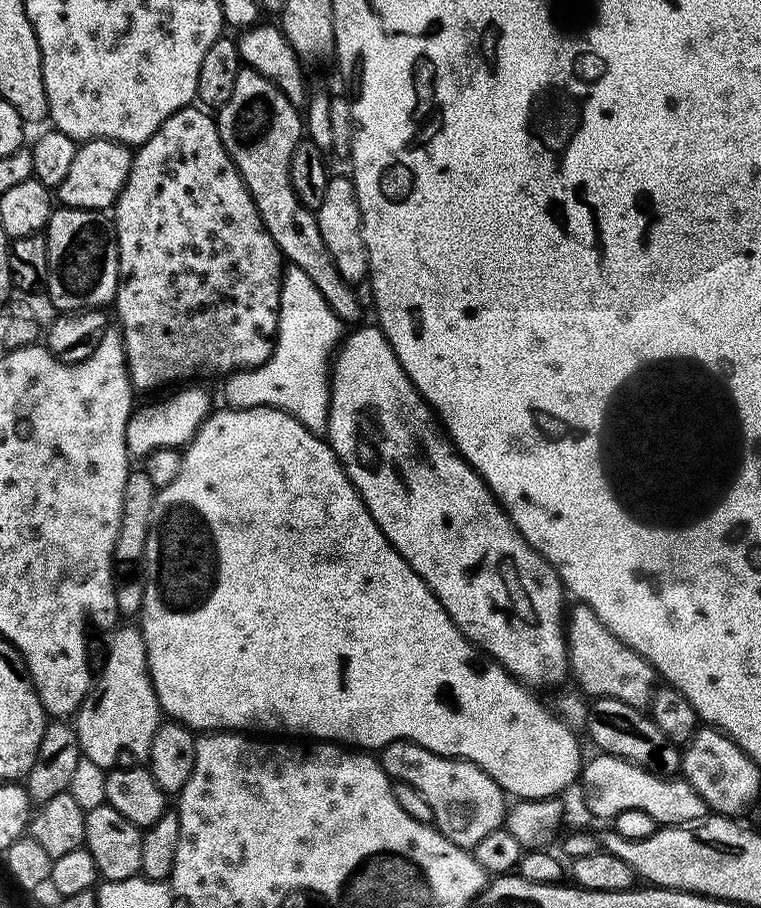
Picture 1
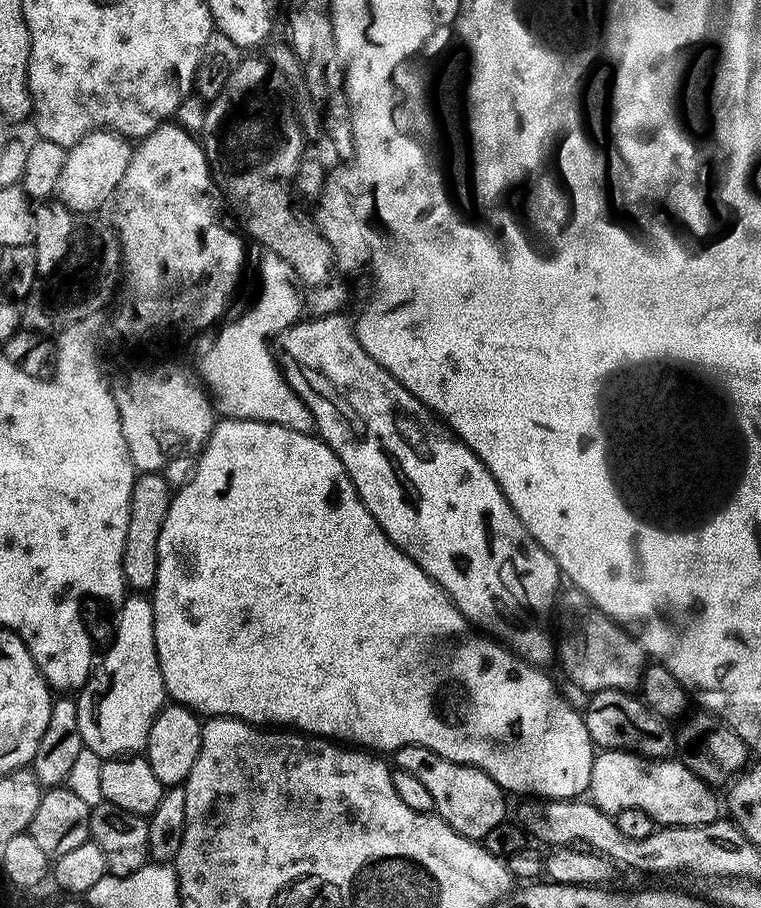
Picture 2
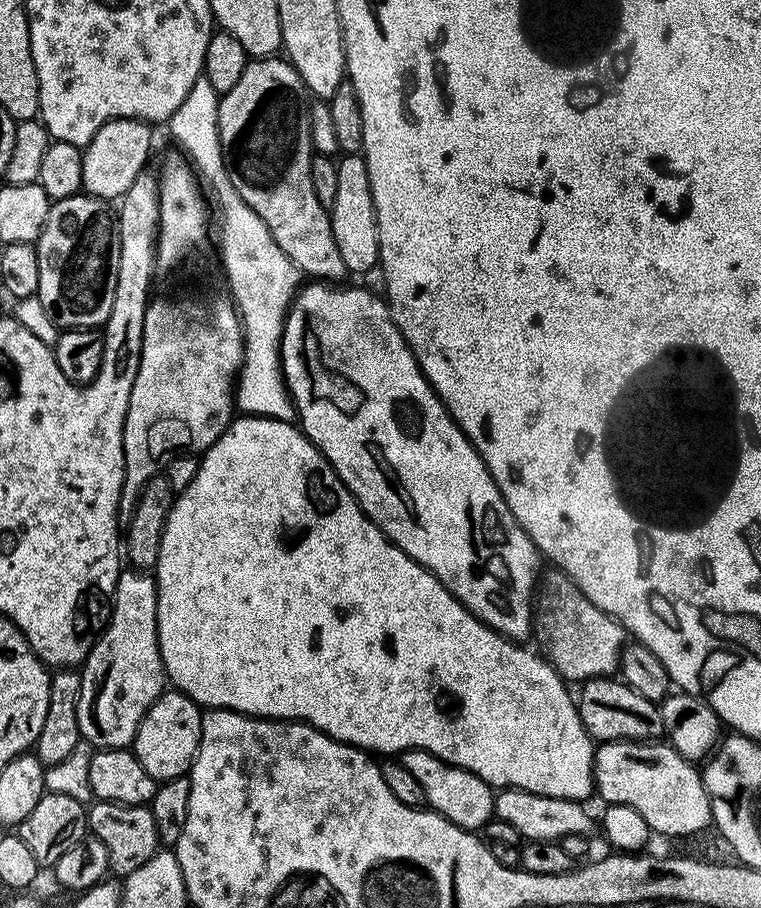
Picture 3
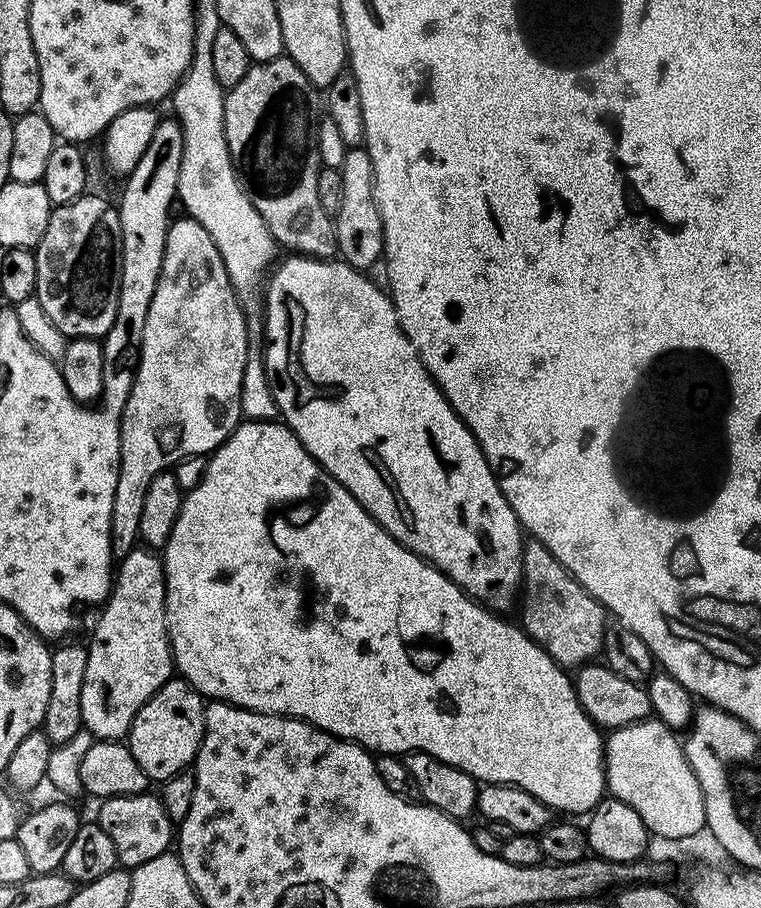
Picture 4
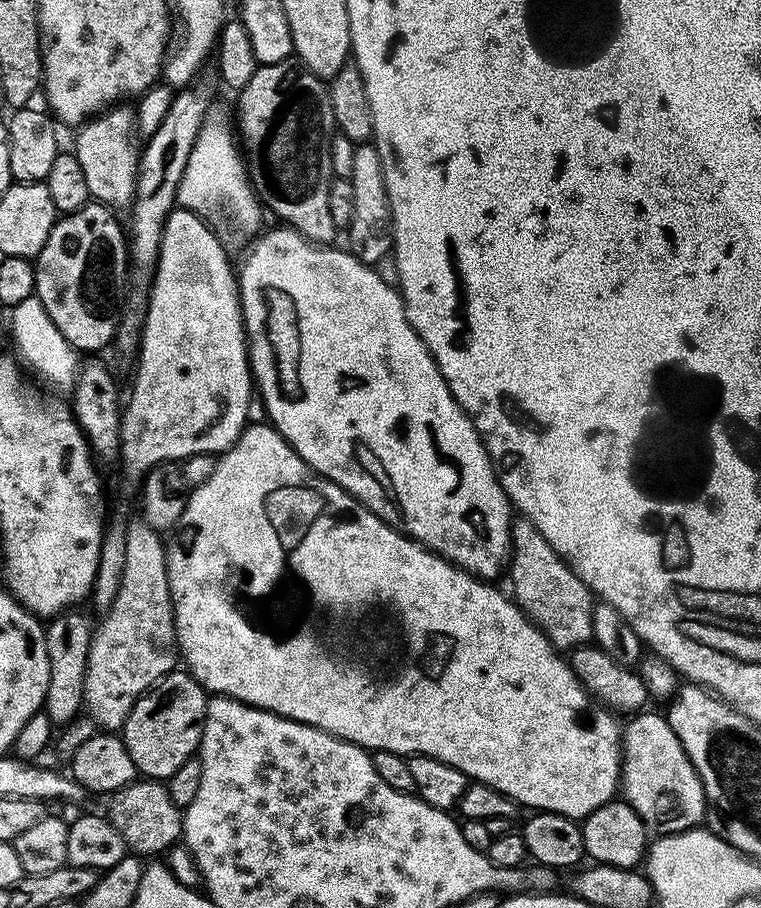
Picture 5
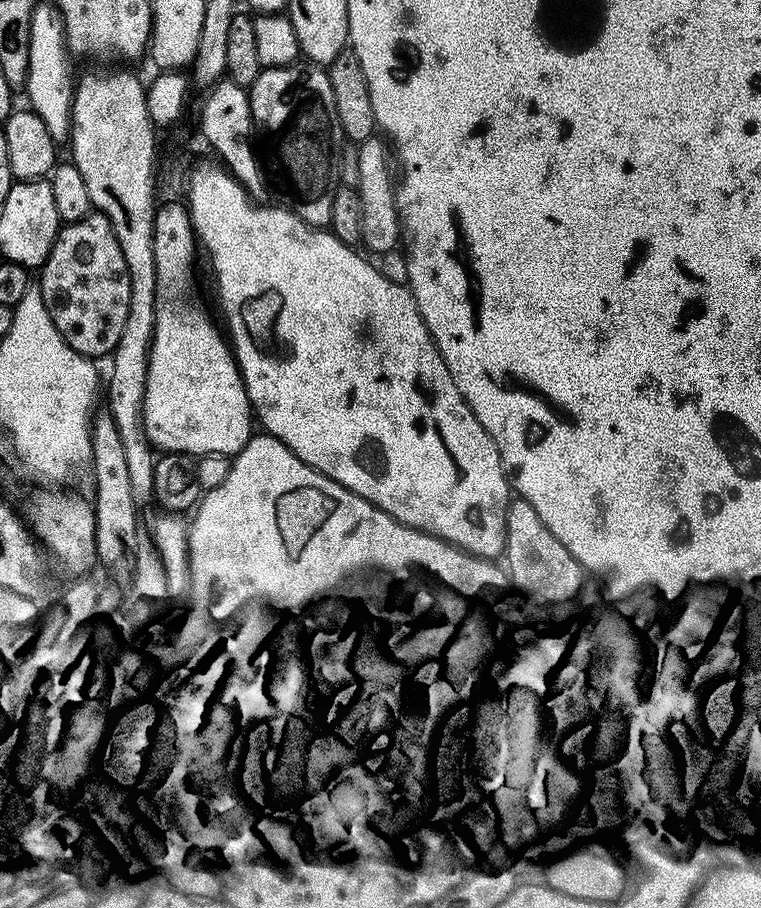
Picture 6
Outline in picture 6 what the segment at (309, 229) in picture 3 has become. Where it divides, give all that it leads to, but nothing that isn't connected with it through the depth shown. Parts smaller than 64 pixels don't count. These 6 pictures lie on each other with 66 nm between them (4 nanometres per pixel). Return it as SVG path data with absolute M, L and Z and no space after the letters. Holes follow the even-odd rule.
M287 64L284 68L264 68L247 89L248 101L254 140L258 145L259 155L270 173L271 183L273 185L276 183L280 187L285 200L283 203L297 218L312 228L324 230L331 222L335 192L340 184L341 151L346 137L338 122L338 110L334 106L334 90L330 90L327 71L320 66L300 67L296 64Z

